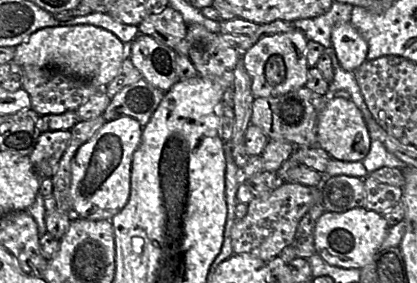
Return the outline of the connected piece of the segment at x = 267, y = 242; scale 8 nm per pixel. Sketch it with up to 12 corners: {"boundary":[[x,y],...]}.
{"boundary":[[285,182],[233,224],[234,254],[266,263],[292,244],[320,187]]}

